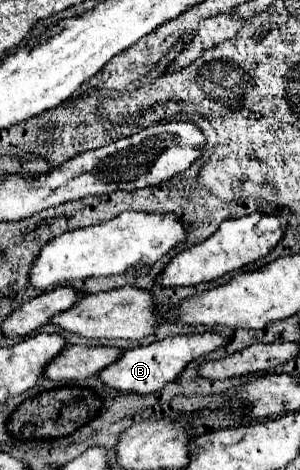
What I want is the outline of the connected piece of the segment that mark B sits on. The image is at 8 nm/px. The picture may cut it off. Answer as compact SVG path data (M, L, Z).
M200 333L200 335L178 335L178 337L170 337L170 339L162 339L156 343L150 343L146 347L136 347L136 349L128 349L124 351L122 359L112 363L110 367L106 367L104 371L98 373L98 377L114 391L118 393L140 393L140 395L148 395L148 393L156 393L158 389L162 389L166 383L176 381L182 371L186 369L186 365L202 355L212 353L218 347L226 345L226 337L218 335L218 333Z

